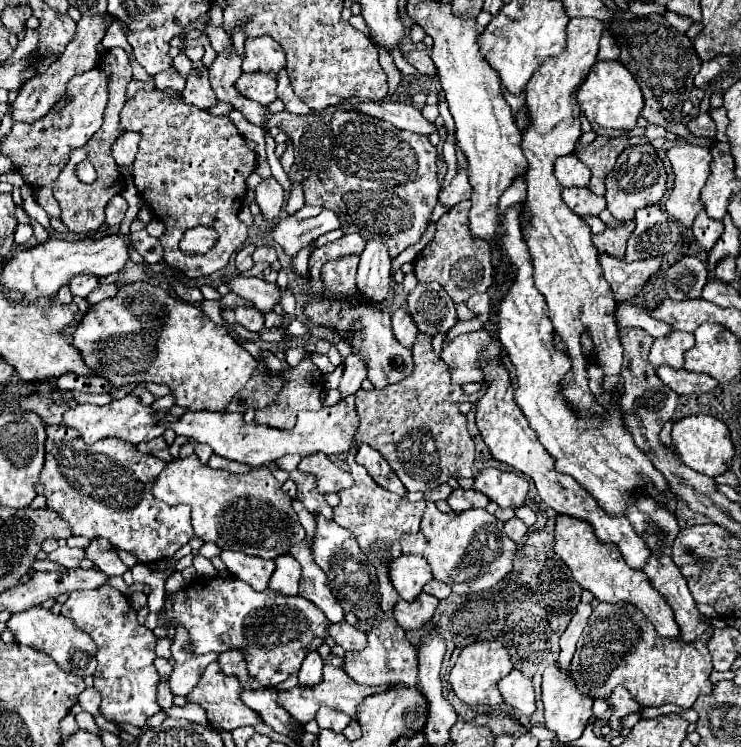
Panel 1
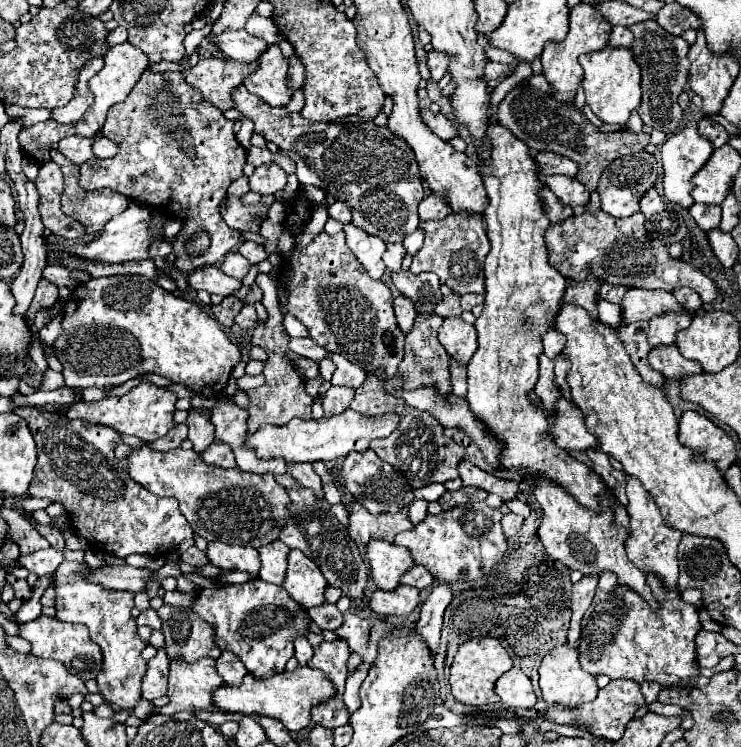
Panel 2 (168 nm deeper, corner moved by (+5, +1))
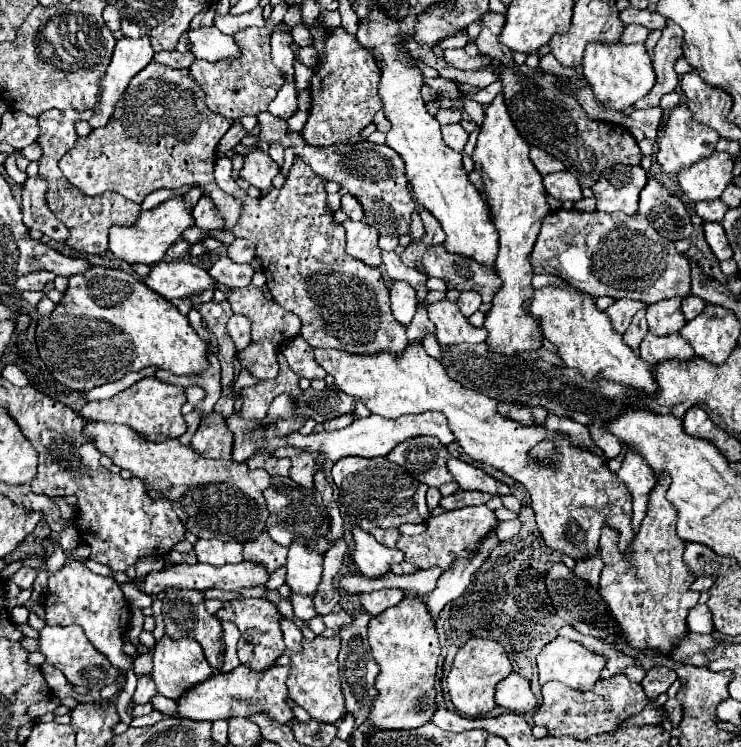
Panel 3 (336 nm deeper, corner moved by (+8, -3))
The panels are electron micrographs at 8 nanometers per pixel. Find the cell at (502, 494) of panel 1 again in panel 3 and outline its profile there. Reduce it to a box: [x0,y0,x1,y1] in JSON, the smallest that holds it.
[448,458,510,496]

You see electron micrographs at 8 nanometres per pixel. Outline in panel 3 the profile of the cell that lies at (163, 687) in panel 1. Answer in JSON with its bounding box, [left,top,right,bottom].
[134,674,156,704]

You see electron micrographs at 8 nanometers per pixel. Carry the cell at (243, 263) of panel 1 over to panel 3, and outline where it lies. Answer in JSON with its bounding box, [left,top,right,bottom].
[210,256,254,288]

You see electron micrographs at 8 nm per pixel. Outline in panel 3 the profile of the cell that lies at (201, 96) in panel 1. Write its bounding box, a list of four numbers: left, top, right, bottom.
[190,28,284,120]

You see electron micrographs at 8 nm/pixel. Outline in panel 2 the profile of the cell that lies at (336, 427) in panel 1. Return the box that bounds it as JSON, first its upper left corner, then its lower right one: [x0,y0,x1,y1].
[247,412,399,462]

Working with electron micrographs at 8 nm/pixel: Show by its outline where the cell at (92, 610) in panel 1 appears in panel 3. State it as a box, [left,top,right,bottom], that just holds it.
[44,560,134,682]

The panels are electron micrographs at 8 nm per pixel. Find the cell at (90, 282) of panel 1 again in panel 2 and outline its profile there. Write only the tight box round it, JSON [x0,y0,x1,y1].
[43,266,77,290]

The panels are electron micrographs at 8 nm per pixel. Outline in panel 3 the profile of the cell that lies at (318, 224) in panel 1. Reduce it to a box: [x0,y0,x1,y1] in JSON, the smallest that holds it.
[340,194,362,220]

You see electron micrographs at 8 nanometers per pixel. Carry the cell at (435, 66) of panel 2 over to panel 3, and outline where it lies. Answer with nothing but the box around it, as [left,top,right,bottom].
[442,50,490,70]

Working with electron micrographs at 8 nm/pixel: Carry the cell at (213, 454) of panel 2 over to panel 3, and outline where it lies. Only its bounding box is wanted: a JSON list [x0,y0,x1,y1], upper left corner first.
[192,412,232,460]

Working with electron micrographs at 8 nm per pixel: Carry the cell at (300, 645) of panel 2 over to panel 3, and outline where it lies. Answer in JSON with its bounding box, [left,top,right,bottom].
[282,618,302,652]

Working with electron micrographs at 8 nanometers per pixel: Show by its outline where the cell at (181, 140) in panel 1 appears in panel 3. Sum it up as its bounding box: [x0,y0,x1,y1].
[60,60,240,230]

